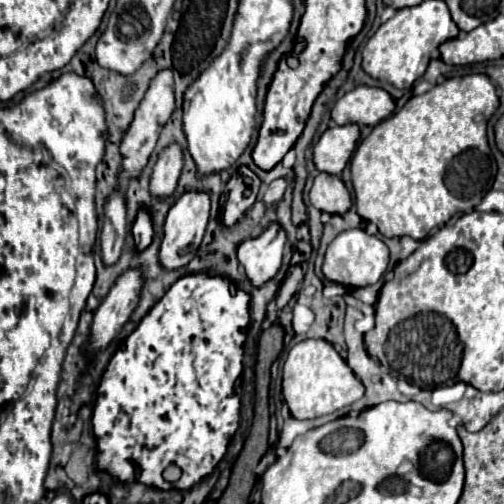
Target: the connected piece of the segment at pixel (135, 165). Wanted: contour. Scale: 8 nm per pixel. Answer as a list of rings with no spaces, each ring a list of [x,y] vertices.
[[[162,70],[156,74],[156,78],[152,80],[144,100],[140,102],[134,120],[120,144],[120,154],[122,154],[122,170],[120,170],[120,178],[128,178],[134,180],[138,178],[138,174],[142,174],[142,170],[148,164],[148,158],[156,146],[158,134],[162,130],[162,126],[168,122],[168,118],[174,112],[174,90],[172,90],[172,70]]]

